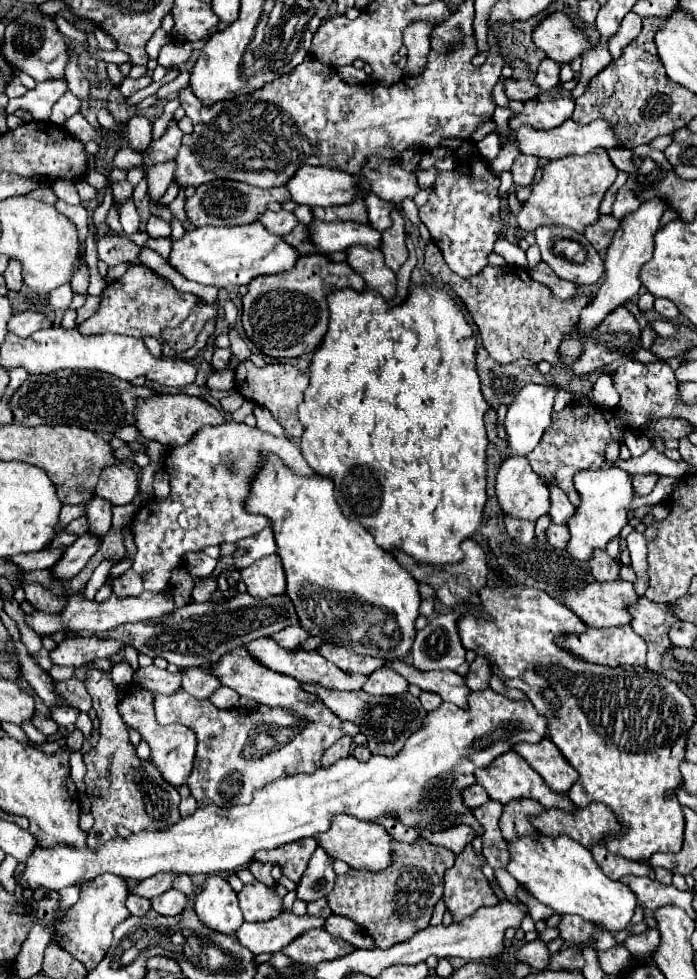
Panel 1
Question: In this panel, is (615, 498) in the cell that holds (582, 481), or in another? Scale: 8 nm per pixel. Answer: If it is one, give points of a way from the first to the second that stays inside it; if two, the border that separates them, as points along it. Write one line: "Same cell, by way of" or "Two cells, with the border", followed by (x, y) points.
Same cell, by way of (599, 488)

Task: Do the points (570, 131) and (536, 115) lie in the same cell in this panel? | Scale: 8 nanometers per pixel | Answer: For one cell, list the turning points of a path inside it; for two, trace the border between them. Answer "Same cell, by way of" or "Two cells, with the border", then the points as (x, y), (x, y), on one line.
Two cells, with the border (512, 131), (517, 131), (518, 127), (522, 125), (531, 125), (537, 130), (550, 130), (559, 127), (567, 121)

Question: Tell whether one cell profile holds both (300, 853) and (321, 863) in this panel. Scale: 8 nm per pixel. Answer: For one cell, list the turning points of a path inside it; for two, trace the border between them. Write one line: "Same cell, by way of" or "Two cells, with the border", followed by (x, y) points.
Two cells, with the border (297, 884), (300, 882), (300, 879), (302, 878), (304, 871), (306, 871), (308, 863), (310, 862), (312, 855), (314, 854), (314, 851), (319, 846)

